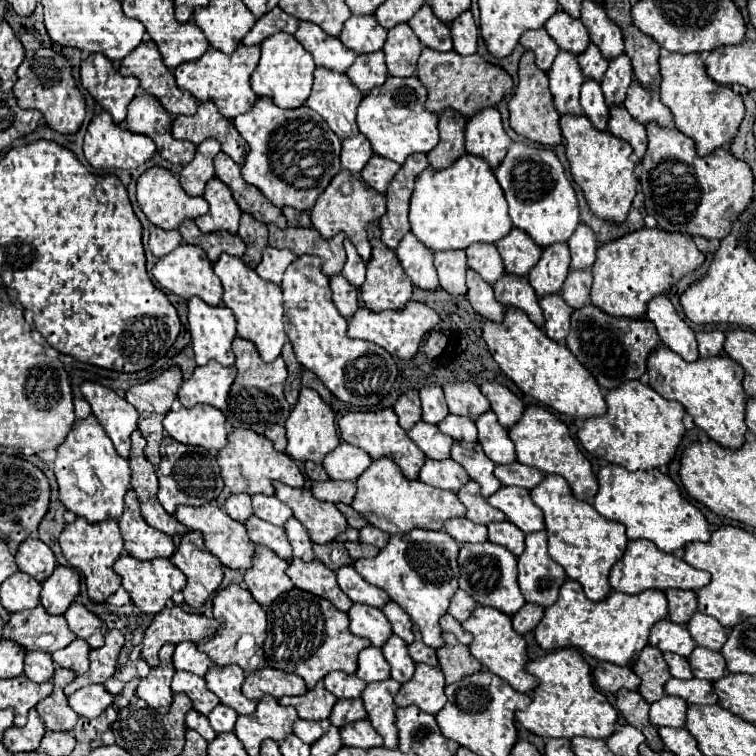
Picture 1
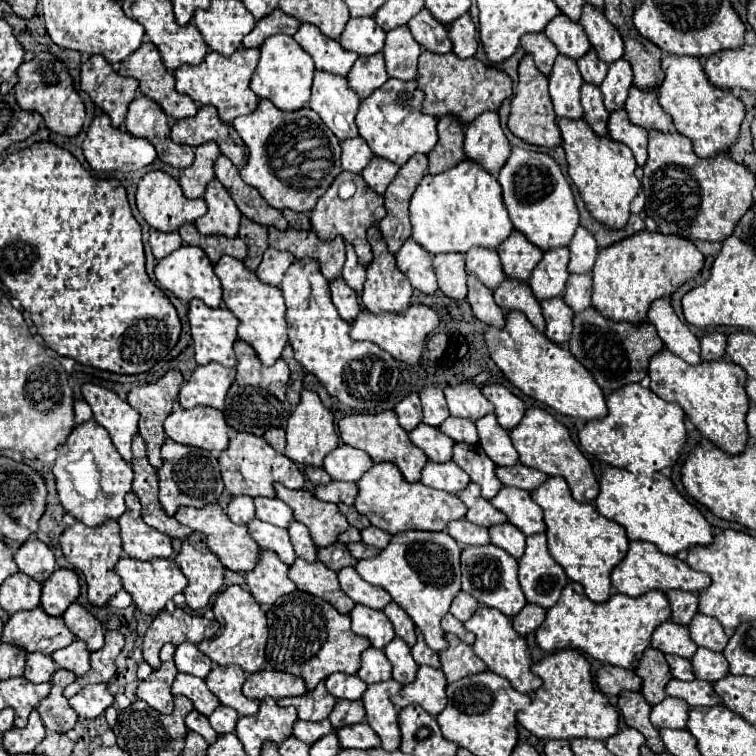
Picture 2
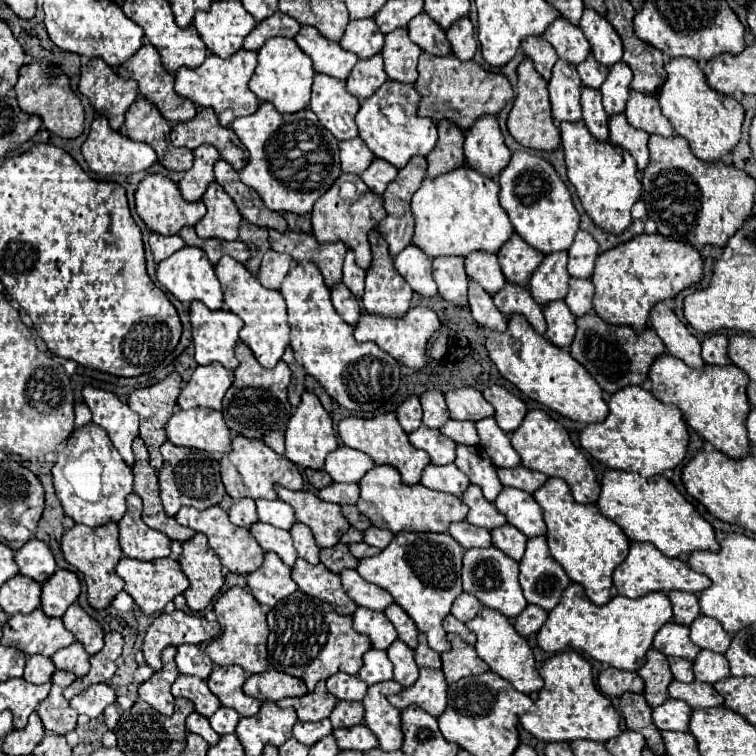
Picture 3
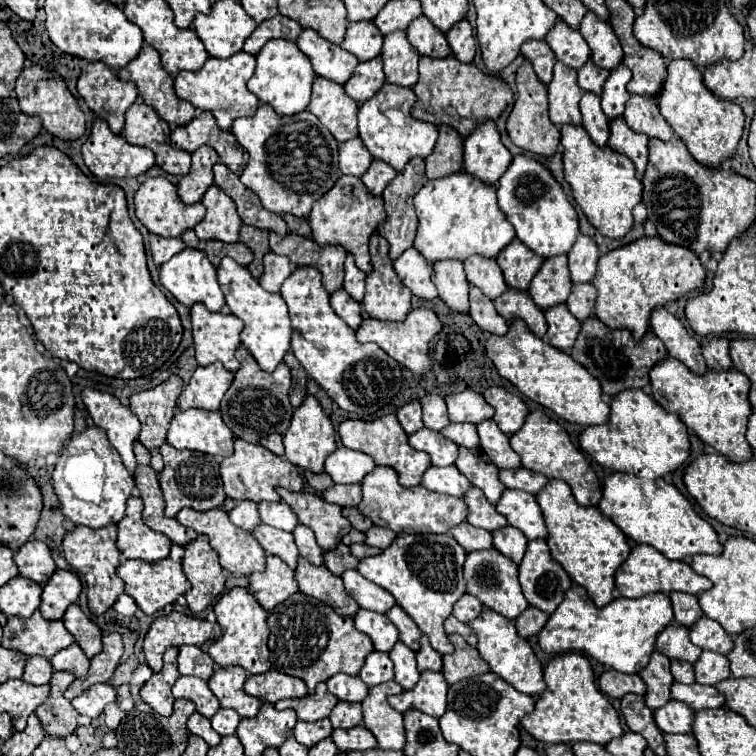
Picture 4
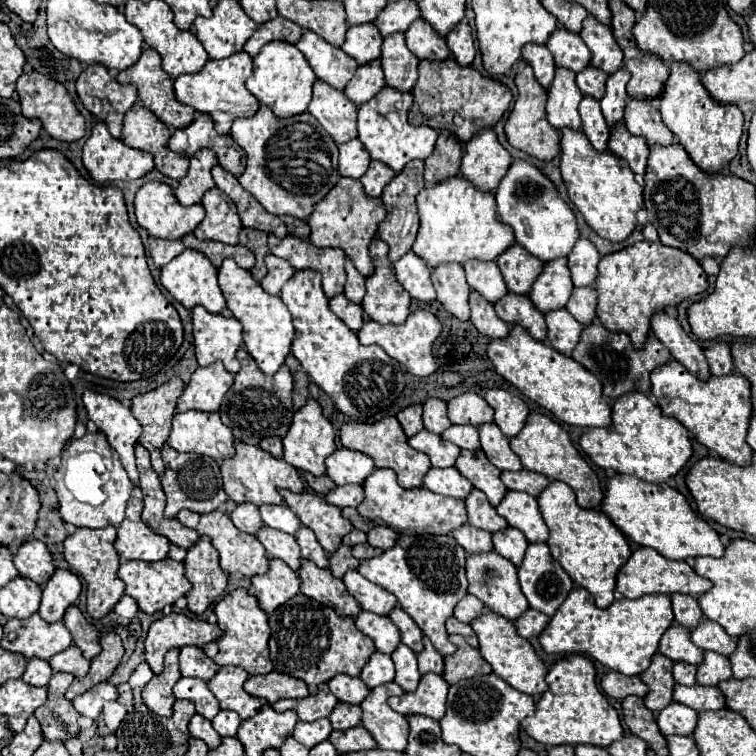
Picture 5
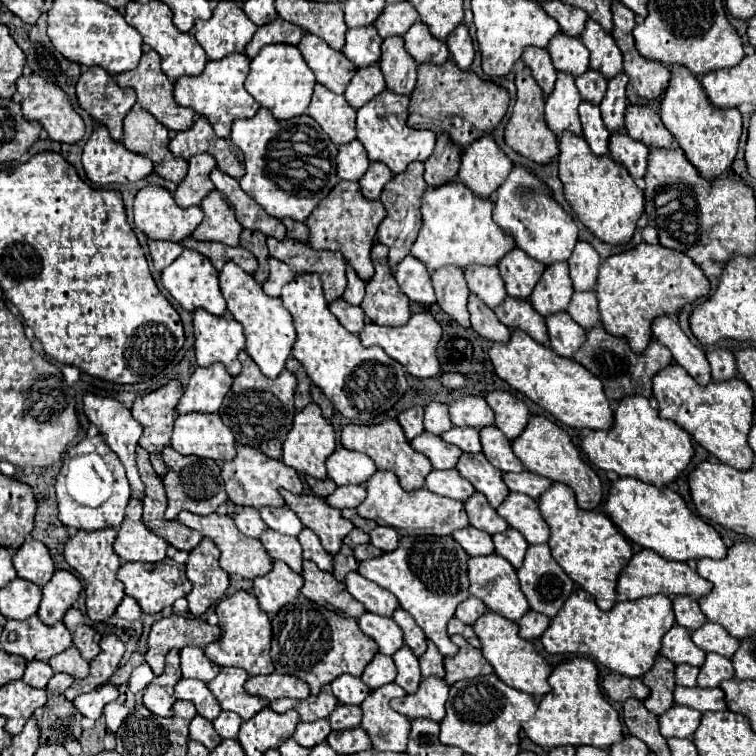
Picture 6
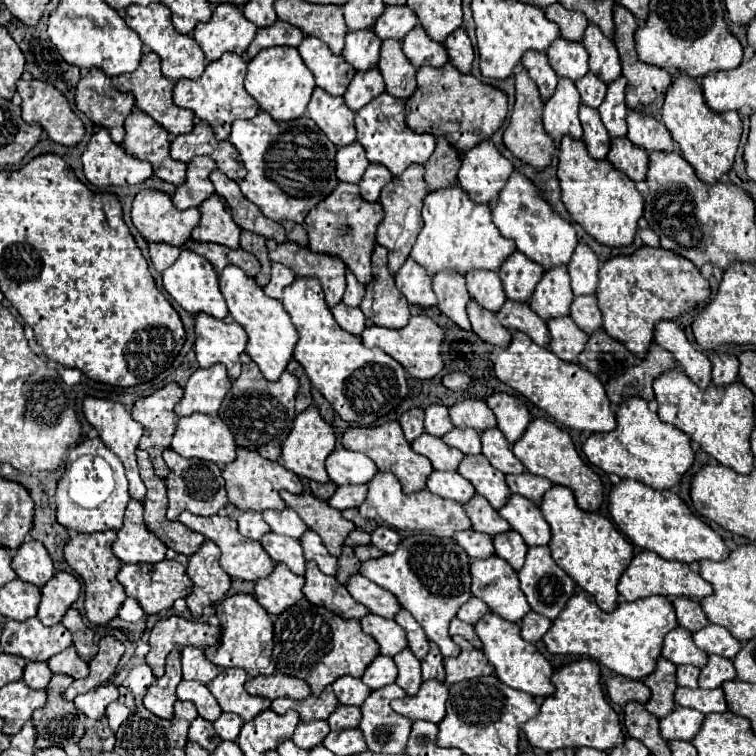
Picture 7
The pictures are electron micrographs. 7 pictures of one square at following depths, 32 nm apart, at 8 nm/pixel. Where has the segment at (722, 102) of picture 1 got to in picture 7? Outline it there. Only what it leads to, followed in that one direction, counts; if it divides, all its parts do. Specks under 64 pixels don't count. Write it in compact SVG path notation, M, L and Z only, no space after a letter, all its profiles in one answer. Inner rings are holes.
M684 72L674 74L672 88L668 88L662 104L662 122L672 134L674 142L680 146L682 156L696 168L700 180L714 184L732 168L742 134L740 114L724 112L724 116L720 116L720 112L712 112L712 108L704 104L700 84L692 80L692 76L684 76Z

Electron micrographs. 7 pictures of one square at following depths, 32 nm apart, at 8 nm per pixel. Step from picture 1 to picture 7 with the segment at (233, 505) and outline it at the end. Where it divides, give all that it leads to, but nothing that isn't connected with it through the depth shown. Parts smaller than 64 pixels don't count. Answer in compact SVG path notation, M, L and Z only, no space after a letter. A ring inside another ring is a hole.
M240 512L236 516L236 522L238 522L240 534L244 534L246 538L252 538L252 540L260 540L266 532L270 532L270 528L262 520L260 512Z

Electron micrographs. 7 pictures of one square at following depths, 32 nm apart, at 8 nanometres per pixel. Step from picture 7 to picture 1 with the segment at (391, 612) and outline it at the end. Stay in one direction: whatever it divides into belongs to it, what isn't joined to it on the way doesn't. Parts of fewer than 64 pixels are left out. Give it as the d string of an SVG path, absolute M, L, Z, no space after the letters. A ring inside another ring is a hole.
M352 566L338 568L336 570L336 578L338 578L340 590L346 596L350 596L352 602L362 602L362 604L380 608L380 606L384 606L390 600L390 596L384 590L380 590L378 586L368 584L364 578L360 578L358 572L354 572Z

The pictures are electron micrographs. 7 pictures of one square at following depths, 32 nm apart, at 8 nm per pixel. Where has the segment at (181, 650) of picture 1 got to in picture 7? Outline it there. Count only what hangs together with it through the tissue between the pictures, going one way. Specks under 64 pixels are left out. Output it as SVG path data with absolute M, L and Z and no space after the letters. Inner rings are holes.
M188 646L182 650L182 676L184 676L184 680L198 680L202 684L208 684L218 672L220 672L220 668L216 664L212 664L200 648Z

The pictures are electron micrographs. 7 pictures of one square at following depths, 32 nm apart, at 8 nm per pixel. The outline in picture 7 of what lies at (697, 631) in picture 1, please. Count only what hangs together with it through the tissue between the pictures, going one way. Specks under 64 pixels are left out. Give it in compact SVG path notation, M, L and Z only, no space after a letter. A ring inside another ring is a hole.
M706 624L702 630L694 632L692 638L706 654L718 654L724 658L734 658L742 648L742 644L724 626L718 624Z

